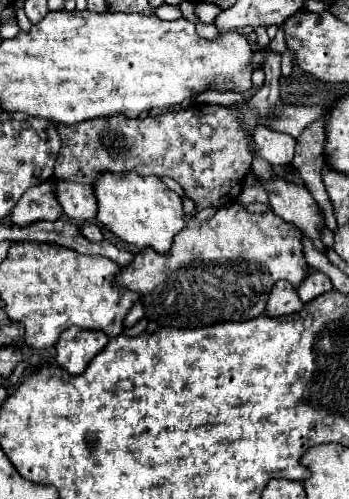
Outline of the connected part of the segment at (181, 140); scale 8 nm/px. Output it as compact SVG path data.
M269 47L261 49L265 55L263 71L265 82L263 87L249 97L243 105L193 105L189 109L179 109L171 113L159 113L149 115L145 119L127 119L123 115L119 117L99 117L99 119L87 119L75 125L55 125L57 133L61 135L61 149L55 163L55 177L65 181L77 181L77 183L93 183L95 177L101 171L137 171L139 175L155 175L155 177L171 177L175 179L185 195L195 203L195 211L185 215L185 225L189 219L193 219L201 209L205 207L225 207L239 199L243 191L243 179L251 167L253 155L249 149L249 143L253 141L255 127L267 127L273 131L287 133L291 137L299 137L299 133L313 123L315 119L326 116L329 104L322 106L295 106L287 105L279 97L279 77L281 77L281 55L277 51L271 51Z

